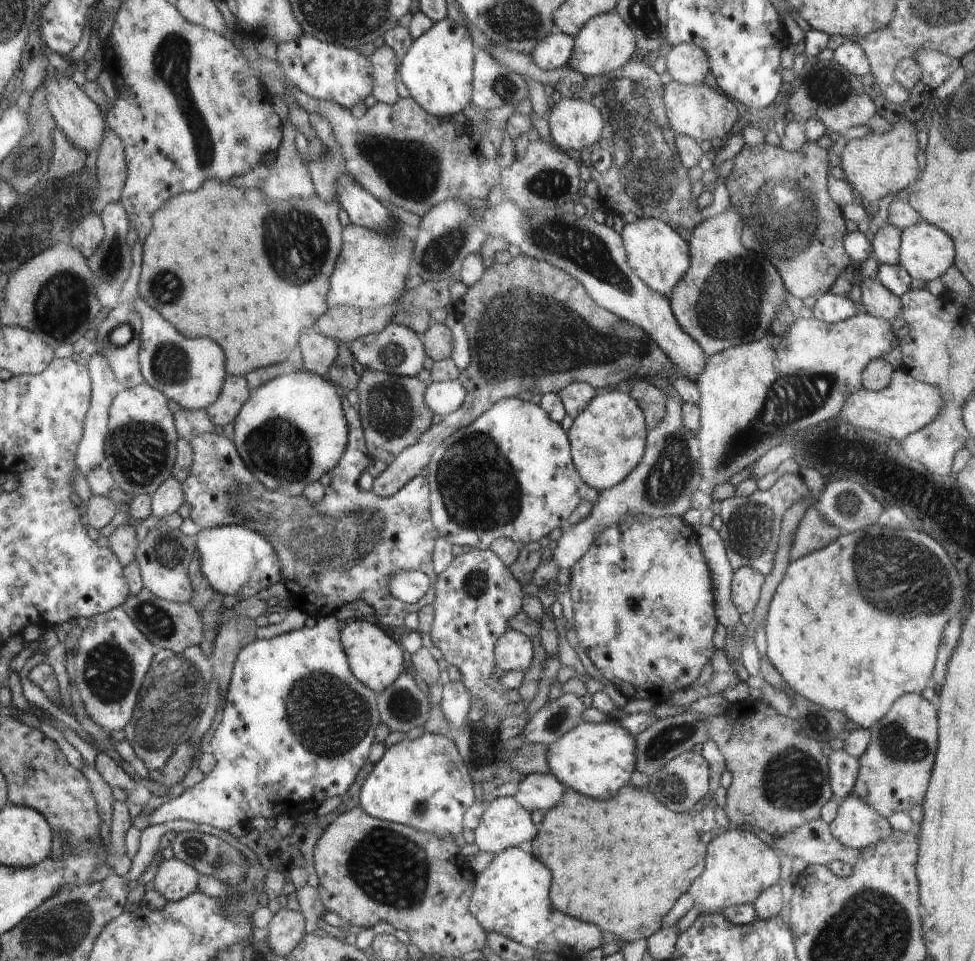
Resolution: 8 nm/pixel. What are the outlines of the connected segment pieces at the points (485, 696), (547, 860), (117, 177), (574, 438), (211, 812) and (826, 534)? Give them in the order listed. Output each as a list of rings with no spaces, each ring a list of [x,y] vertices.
[[[473,549],[454,557],[452,564],[444,572],[437,573],[436,580],[431,582],[431,586],[434,586],[435,600],[431,604],[434,608],[434,622],[429,634],[434,645],[442,652],[448,664],[455,664],[458,668],[461,676],[459,681],[470,694],[471,705],[482,702],[486,715],[490,712],[500,714],[504,706],[510,704],[510,700],[508,700],[508,688],[486,688],[486,684],[490,684],[488,680],[494,678],[494,668],[496,668],[492,646],[498,644],[500,636],[509,630],[508,620],[522,610],[522,596],[524,596],[522,586],[514,580],[510,570],[490,549]]]
[[[628,785],[622,790],[612,800],[588,798],[586,812],[547,811],[540,832],[531,843],[532,856],[556,872],[556,884],[550,890],[552,905],[571,917],[595,924],[604,932],[612,932],[622,943],[631,943],[660,930],[662,918],[706,870],[708,844],[724,829],[696,832],[694,818],[690,818],[692,813],[670,812],[644,787]]]
[[[108,128],[97,162],[100,194],[94,202],[94,210],[102,214],[106,206],[122,201],[129,172],[126,145],[114,129]]]
[[[610,390],[594,395],[568,430],[575,467],[588,486],[599,492],[607,491],[639,466],[646,454],[646,423],[643,409],[629,393]]]
[[[327,615],[326,617],[317,619],[314,627],[304,627],[298,630],[294,627],[292,632],[281,634],[269,639],[256,639],[254,642],[247,644],[240,651],[239,659],[236,663],[233,681],[224,705],[224,712],[221,723],[211,740],[213,754],[217,758],[215,769],[206,775],[205,779],[188,789],[175,798],[174,800],[164,803],[162,806],[151,806],[146,809],[146,815],[150,825],[161,825],[164,822],[172,820],[193,820],[199,824],[206,823],[220,830],[232,830],[238,824],[246,825],[256,816],[264,816],[264,818],[274,818],[282,815],[287,815],[290,818],[298,819],[306,813],[316,811],[326,798],[332,796],[340,796],[346,794],[350,786],[354,782],[358,772],[366,760],[368,760],[368,752],[370,746],[374,742],[374,730],[378,730],[376,726],[381,723],[378,718],[378,709],[376,708],[376,694],[372,689],[368,690],[365,684],[356,680],[354,674],[350,670],[348,659],[344,654],[342,643],[340,642],[340,630],[338,629],[338,619],[335,615]]]
[[[816,506],[807,509],[806,516],[799,522],[795,534],[794,546],[791,547],[790,561],[798,560],[815,550],[826,548],[830,542],[841,535],[840,529],[826,522]]]

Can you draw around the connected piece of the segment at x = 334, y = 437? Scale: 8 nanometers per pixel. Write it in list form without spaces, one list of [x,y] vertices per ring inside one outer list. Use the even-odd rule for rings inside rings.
[[[302,370],[276,377],[253,391],[251,400],[244,404],[235,422],[233,439],[244,464],[255,474],[260,484],[286,496],[298,496],[340,462],[348,444],[349,431],[342,399],[335,385],[326,377]]]

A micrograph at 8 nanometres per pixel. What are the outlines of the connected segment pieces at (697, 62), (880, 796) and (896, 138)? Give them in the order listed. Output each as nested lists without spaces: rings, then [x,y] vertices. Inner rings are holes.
[[[692,43],[677,44],[665,56],[667,72],[674,81],[685,85],[701,85],[708,72],[708,56]]]
[[[907,694],[896,700],[891,710],[870,728],[870,746],[858,759],[859,769],[853,793],[860,796],[880,816],[892,816],[894,812],[909,814],[916,806],[922,806],[930,770],[934,764],[938,726],[936,710],[921,694]]]
[[[910,122],[892,124],[890,132],[884,134],[870,134],[851,139],[844,146],[840,162],[846,175],[846,180],[855,191],[858,201],[876,202],[888,194],[904,190],[912,180],[918,176],[918,162],[916,162],[916,128]]]

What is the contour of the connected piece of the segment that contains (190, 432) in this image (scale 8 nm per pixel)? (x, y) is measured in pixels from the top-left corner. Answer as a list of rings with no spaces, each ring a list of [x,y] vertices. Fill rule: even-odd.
[[[176,407],[176,424],[182,439],[192,442],[196,436],[202,434],[216,434],[216,424],[211,422],[209,409],[190,410]]]

